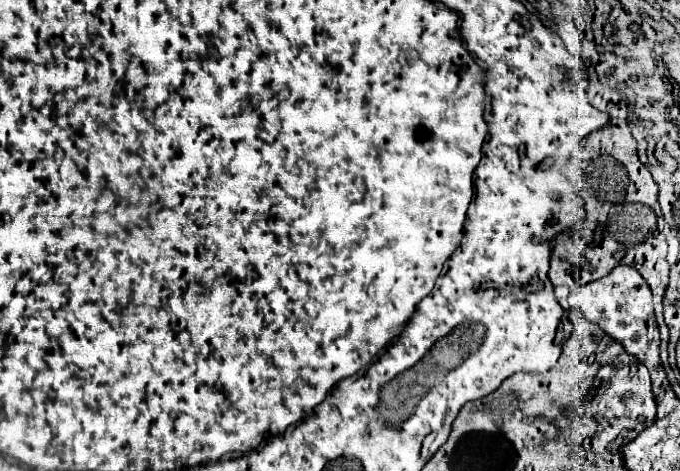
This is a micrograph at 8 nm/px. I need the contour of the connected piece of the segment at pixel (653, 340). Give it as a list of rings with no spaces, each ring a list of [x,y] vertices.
[[[617,265],[605,277],[579,287],[577,293],[569,297],[569,305],[571,309],[579,309],[607,335],[617,339],[629,355],[635,357],[635,353],[655,353],[655,345],[659,345],[659,329],[653,313],[653,297],[647,281],[635,267]]]

